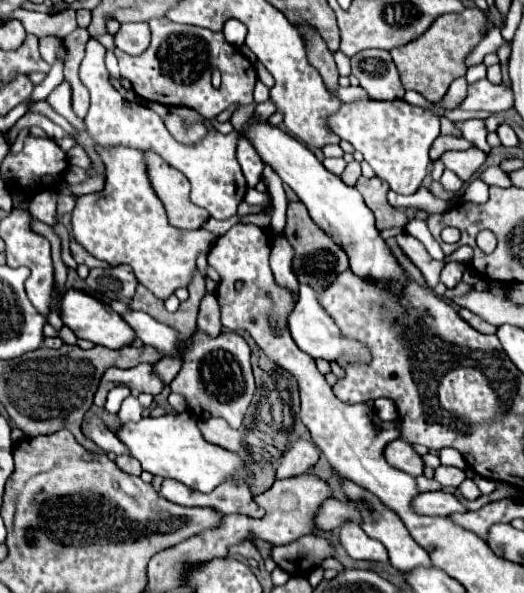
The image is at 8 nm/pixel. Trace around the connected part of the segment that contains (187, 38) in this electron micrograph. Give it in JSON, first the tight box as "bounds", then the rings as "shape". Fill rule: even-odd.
{"bounds":[115,18,255,120],"shape":[[[153,18],[147,24],[151,28],[151,44],[141,56],[115,50],[121,76],[133,84],[133,92],[139,98],[165,106],[187,106],[209,120],[233,104],[247,106],[253,102],[255,68],[239,48],[227,44],[223,32],[175,24],[165,18]],[[215,68],[219,68],[223,76],[221,88],[211,86],[211,72]]]}

